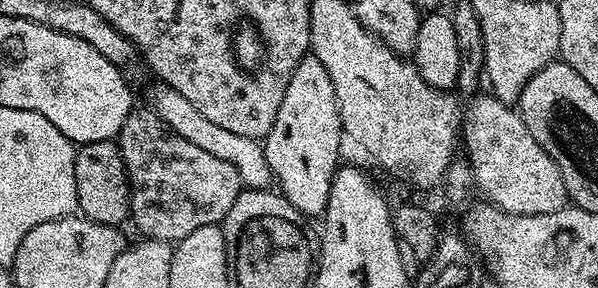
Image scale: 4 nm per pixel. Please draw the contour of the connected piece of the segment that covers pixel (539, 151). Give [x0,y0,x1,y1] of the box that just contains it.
[464,94,569,216]

